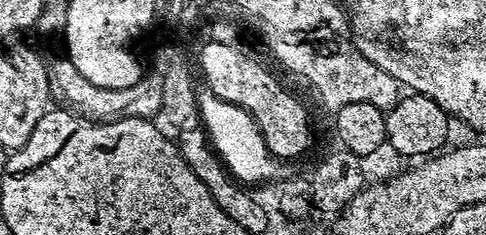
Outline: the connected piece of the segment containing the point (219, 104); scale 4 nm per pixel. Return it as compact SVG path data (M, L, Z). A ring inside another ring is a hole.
M205 91L200 96L200 118L212 141L213 148L220 153L221 160L224 161L228 171L236 177L237 181L276 179L279 181L281 179L281 165L276 157L269 152L250 113L243 112L238 106L234 106L230 102L220 100L210 91Z

